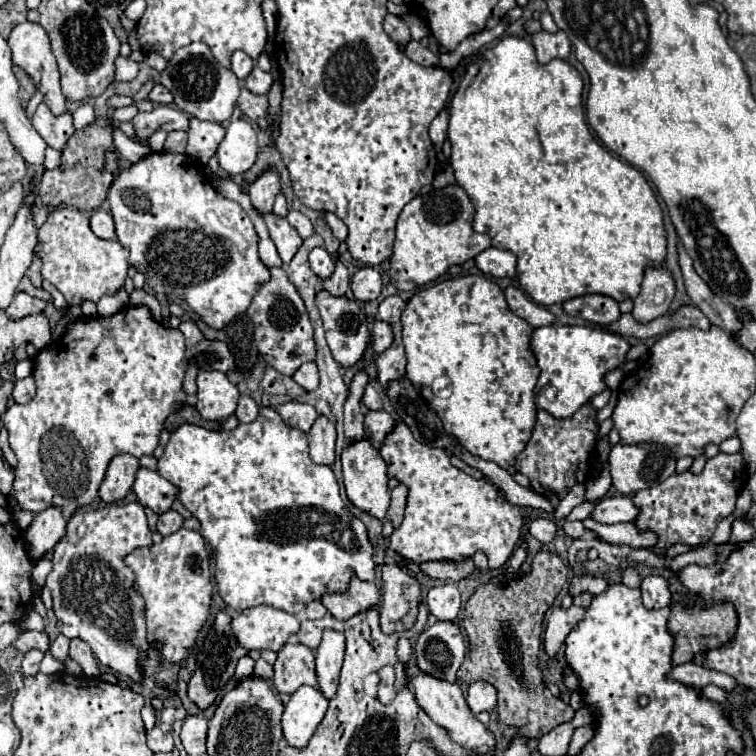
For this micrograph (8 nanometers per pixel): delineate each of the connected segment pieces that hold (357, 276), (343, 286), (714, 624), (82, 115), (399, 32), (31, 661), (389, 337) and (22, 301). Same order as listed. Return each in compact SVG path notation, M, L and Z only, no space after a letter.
M361 268L351 278L351 290L357 300L369 302L381 294L381 276L375 268Z
M337 262L333 276L321 282L321 290L327 290L331 296L345 296L347 288L349 288L349 272L341 262Z
M673 602L669 630L675 636L673 664L685 664L695 660L695 656L709 652L709 648L723 648L729 640L733 640L733 632L737 630L737 610L733 608L733 604L709 604L709 608L691 612L685 604Z
M81 104L77 108L77 112L73 114L73 126L75 126L75 130L87 128L91 122L95 122L94 108L91 108L89 104Z
M387 14L387 16L385 16L383 28L385 28L387 36L389 36L395 44L399 44L401 48L405 48L405 44L411 42L411 34L409 34L407 24L405 24L401 18L393 16L393 14Z
M29 650L23 658L23 664L21 664L21 670L25 676L31 676L31 674L37 674L39 672L39 662L43 660L43 652L41 650Z
M375 320L371 332L373 332L373 350L377 354L387 350L391 346L391 342L393 342L393 330L391 330L389 324L385 324L381 320Z
M19 292L19 294L15 294L9 312L11 312L11 320L21 320L31 314L41 314L45 308L47 308L45 300L39 300L39 298L25 294L25 292Z

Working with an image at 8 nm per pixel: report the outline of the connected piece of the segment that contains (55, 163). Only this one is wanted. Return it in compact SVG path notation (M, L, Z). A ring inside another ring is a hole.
M47 148L45 154L45 170L57 170L61 166L61 152L55 148Z

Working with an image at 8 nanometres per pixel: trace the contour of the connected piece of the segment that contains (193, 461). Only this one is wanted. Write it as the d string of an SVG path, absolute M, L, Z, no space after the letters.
M259 408L259 416L257 416L255 422L239 424L231 432L211 432L211 430L205 430L205 428L193 426L193 424L179 426L171 434L169 444L165 446L165 454L157 462L157 472L163 478L167 478L171 484L177 486L177 490L179 490L177 498L201 522L201 530L199 532L213 546L213 552L215 552L215 580L217 580L219 596L223 598L223 602L229 608L233 608L237 612L243 612L243 610L253 608L253 606L267 604L267 606L273 606L273 608L279 608L279 610L285 610L285 612L297 616L297 614L301 614L305 610L307 602L319 600L321 594L327 594L327 592L345 592L353 572L361 580L373 580L375 578L375 572L373 572L375 564L373 564L373 558L371 558L373 556L373 548L371 548L371 542L367 538L367 528L363 526L363 522L359 518L355 518L347 510L345 502L341 500L339 484L335 480L333 470L329 466L319 466L319 464L315 464L309 458L309 444L307 444L305 432L287 426L273 408Z

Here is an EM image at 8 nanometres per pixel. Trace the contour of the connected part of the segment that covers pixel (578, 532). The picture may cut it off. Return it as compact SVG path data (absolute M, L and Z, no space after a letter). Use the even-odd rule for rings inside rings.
M565 520L565 524L563 524L563 532L565 532L565 536L569 536L569 538L581 538L583 532L585 532L585 528L583 528L581 522Z

